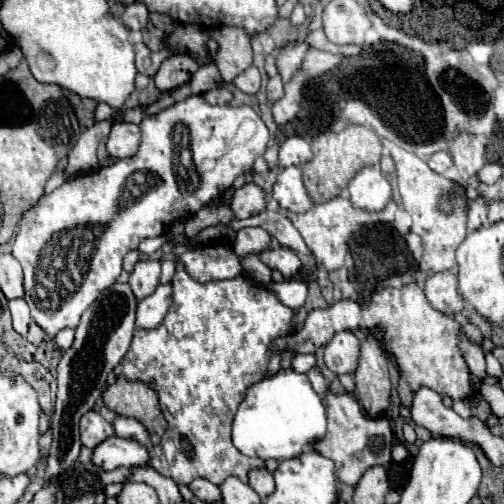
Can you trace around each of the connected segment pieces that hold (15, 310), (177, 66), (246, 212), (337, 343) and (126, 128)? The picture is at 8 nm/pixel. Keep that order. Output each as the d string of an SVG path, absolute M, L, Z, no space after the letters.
M17 298L17 300L9 300L9 314L11 314L11 320L13 320L13 328L15 332L19 334L25 334L27 332L27 326L31 322L31 316L29 316L29 308L27 308L27 302Z
M175 54L167 58L154 76L155 86L163 92L179 88L191 80L197 72L199 62L189 54Z
M245 184L243 188L235 190L229 208L233 210L235 220L245 220L263 212L265 210L263 190L257 184Z
M337 332L325 346L325 366L335 374L353 374L359 358L359 340L353 332Z
M115 122L107 136L107 152L113 158L129 158L137 152L141 142L141 128L139 124L131 122Z

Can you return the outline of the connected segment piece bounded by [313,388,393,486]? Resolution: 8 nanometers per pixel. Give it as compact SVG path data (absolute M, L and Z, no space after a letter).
M329 388L323 396L323 404L327 410L327 432L321 440L313 444L313 450L317 450L321 456L327 456L329 460L335 462L337 480L355 486L365 470L369 470L371 466L391 462L393 430L391 430L391 420L387 416L369 418L361 408L359 400L345 390L333 392Z

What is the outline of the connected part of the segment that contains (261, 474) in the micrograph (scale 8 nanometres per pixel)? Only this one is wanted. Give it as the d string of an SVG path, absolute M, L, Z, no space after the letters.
M255 468L249 472L249 486L261 496L269 496L275 490L275 482L273 476L267 472L267 468Z

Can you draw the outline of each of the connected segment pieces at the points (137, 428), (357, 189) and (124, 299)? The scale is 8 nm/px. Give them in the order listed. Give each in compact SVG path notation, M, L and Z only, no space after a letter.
M119 416L119 418L115 420L113 428L115 428L115 434L117 434L119 438L137 440L137 442L143 444L143 446L151 446L151 444L153 444L153 438L151 438L151 434L147 432L147 428L145 428L141 422L137 422L135 418L123 418L123 416Z
M365 166L349 182L349 194L361 210L383 210L391 200L391 186L379 166Z
M113 284L105 288L99 298L85 310L81 324L75 328L73 346L61 358L57 370L57 400L53 416L53 444L45 466L45 480L51 482L73 466L81 452L79 440L79 420L89 412L95 400L103 394L107 386L109 372L125 356L131 336L135 332L135 308L137 300L129 284Z

